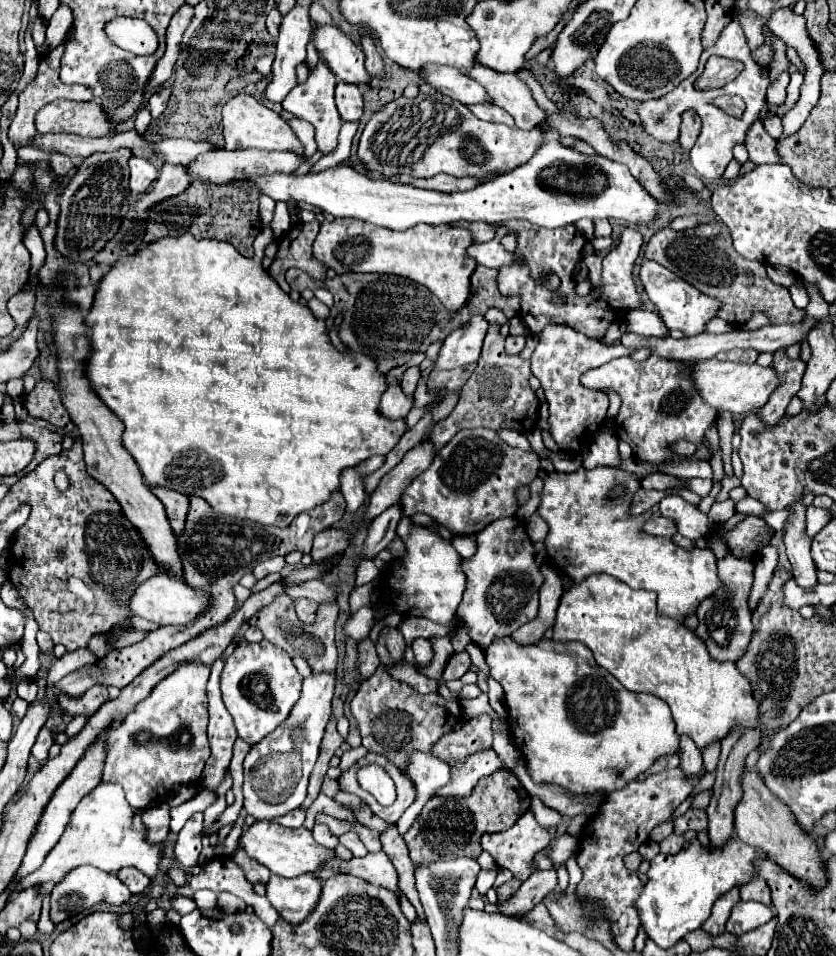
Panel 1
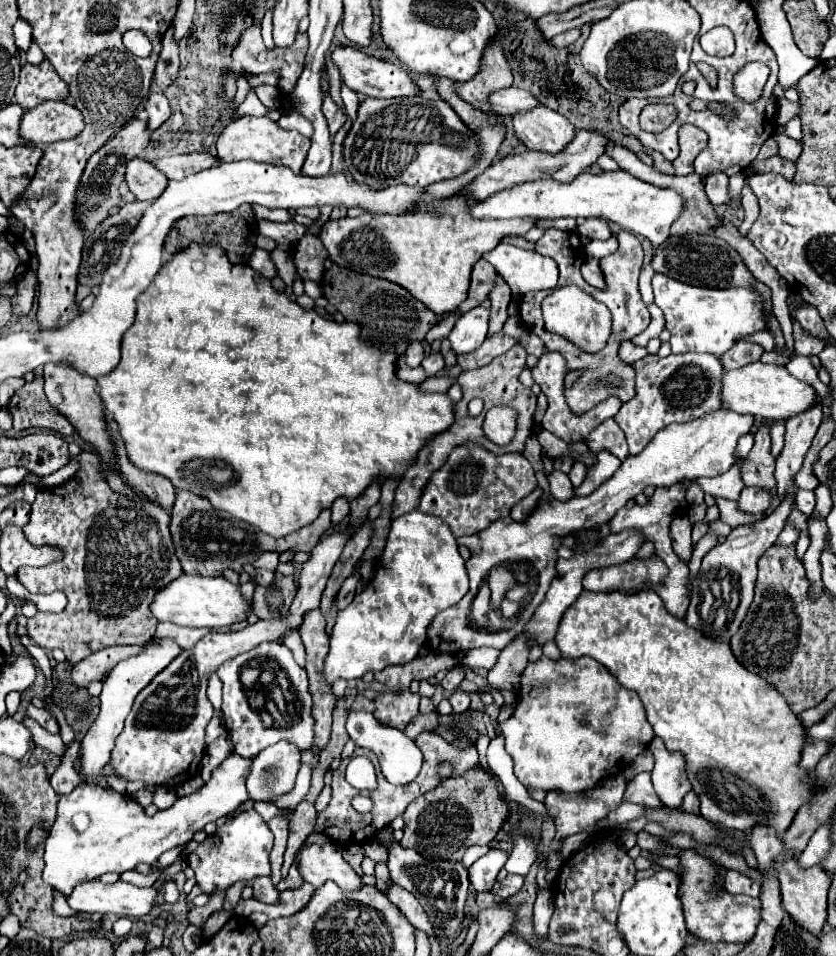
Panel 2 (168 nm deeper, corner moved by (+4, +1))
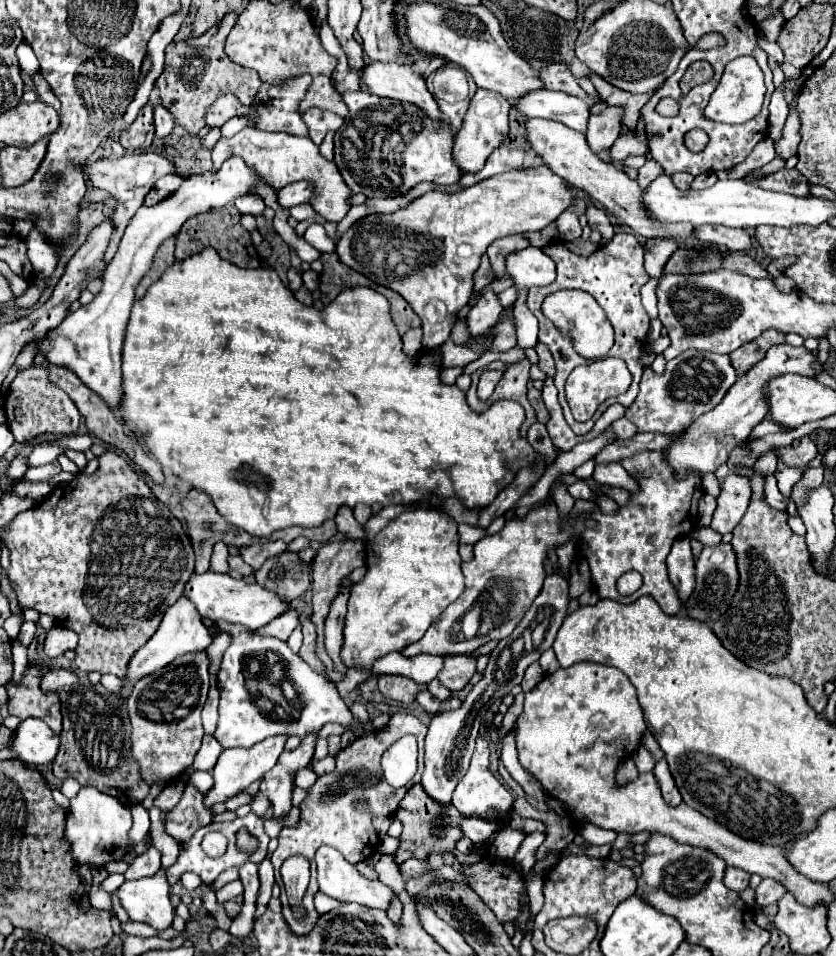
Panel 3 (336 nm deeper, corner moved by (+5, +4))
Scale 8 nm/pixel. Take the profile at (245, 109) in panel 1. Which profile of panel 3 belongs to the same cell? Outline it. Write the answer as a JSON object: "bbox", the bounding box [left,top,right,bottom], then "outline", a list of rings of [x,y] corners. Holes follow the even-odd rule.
{"bbox":[212,126,352,222],"outline":[[[248,126],[232,138],[220,138],[220,142],[212,150],[214,170],[218,170],[222,162],[230,156],[244,158],[246,164],[254,168],[254,172],[262,178],[262,182],[276,192],[292,182],[300,182],[300,180],[310,182],[312,184],[310,206],[328,222],[340,222],[350,210],[352,190],[344,184],[336,164],[322,158],[318,152],[318,146],[308,136],[290,136],[284,132],[262,132]]]}

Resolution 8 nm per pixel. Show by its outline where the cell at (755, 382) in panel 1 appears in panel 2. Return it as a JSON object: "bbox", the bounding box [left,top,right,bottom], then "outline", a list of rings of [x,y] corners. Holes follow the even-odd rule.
{"bbox":[721,361,819,419],"outline":[[[761,361],[743,365],[739,369],[725,371],[721,377],[721,405],[729,411],[737,411],[741,415],[753,415],[757,419],[787,419],[795,413],[801,413],[809,405],[819,401],[819,395],[809,383],[803,383],[789,375],[783,365],[767,365]]]}

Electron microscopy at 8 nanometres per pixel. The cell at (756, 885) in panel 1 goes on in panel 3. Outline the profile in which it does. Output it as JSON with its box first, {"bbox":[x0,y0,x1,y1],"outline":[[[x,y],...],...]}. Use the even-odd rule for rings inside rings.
{"bbox":[724,866,750,892],"outline":[[[728,866],[726,872],[724,872],[724,884],[734,890],[734,892],[740,892],[744,888],[748,888],[748,880],[750,880],[750,874],[746,874],[744,870],[740,868],[734,868],[734,866]]]}

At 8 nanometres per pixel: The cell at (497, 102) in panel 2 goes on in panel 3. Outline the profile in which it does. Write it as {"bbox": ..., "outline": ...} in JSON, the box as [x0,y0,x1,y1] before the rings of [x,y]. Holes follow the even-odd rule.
{"bbox":[516,90,590,134],"outline":[[[552,90],[530,92],[518,100],[516,108],[528,118],[536,116],[536,118],[556,120],[582,134],[586,132],[590,118],[590,106],[584,100]]]}

